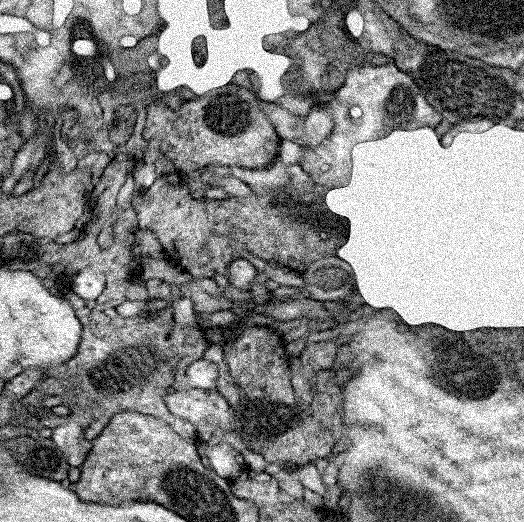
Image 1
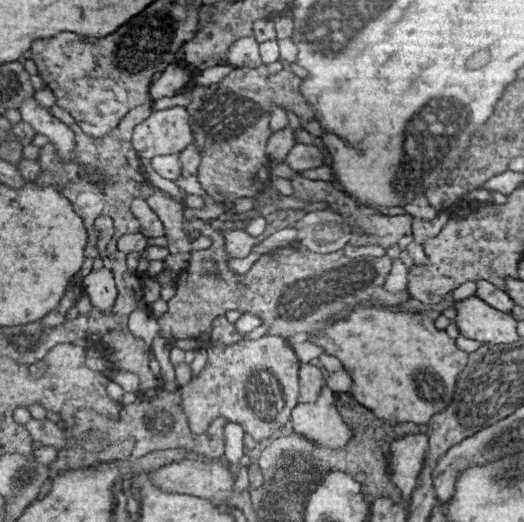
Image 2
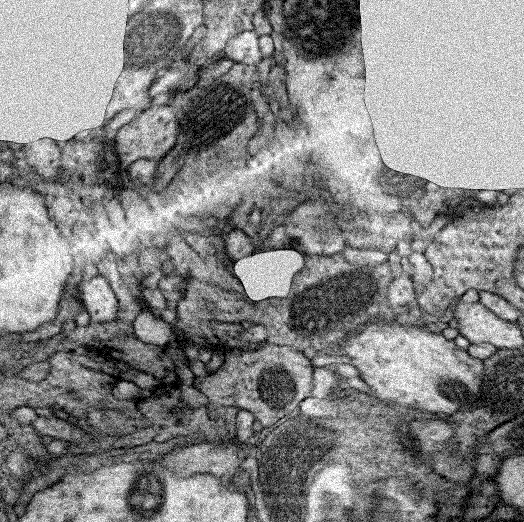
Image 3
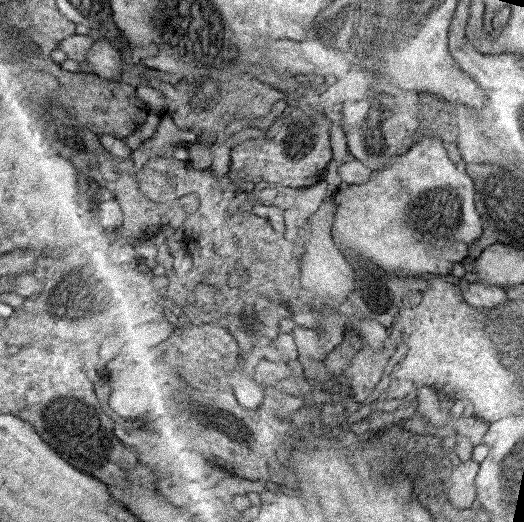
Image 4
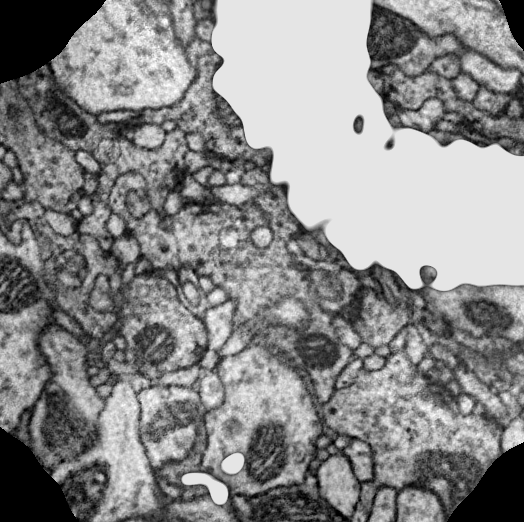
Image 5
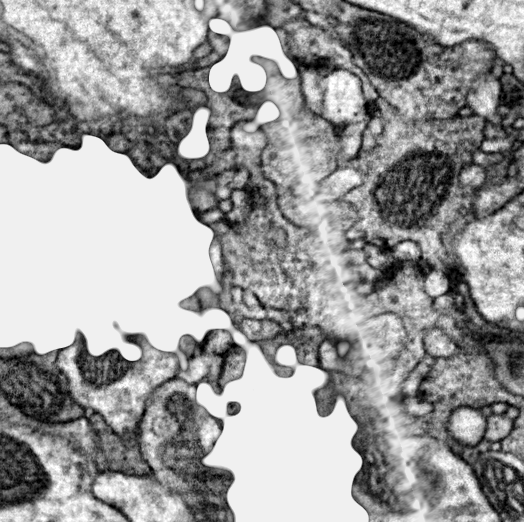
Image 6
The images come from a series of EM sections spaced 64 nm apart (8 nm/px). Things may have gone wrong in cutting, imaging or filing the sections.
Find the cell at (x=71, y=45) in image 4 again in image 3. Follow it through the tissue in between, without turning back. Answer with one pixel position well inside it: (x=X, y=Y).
(x=57, y=429)

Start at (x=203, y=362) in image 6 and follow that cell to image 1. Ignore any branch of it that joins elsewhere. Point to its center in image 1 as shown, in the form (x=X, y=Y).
(x=320, y=123)

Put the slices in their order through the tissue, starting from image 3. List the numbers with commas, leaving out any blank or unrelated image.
3, 2, 1, 5, 4, 6

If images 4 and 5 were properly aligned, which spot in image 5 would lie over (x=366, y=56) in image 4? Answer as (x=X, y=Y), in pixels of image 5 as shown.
(x=97, y=435)

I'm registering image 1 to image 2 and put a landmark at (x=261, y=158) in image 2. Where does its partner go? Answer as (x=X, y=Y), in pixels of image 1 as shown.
(x=280, y=365)

